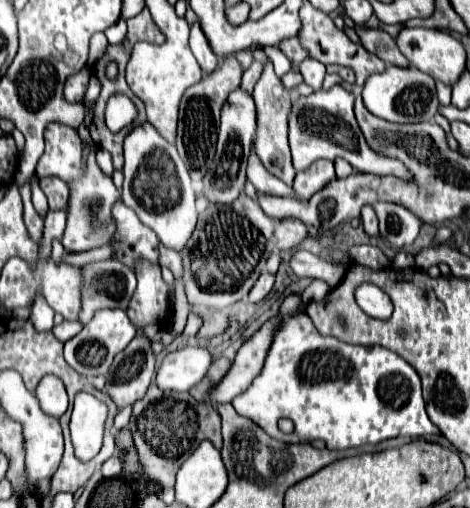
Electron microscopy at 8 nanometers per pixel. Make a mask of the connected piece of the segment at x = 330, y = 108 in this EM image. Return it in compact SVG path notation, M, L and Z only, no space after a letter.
M332 87L330 91L314 91L308 97L296 97L292 101L292 111L288 117L288 137L290 149L296 171L306 169L318 159L336 161L336 157L346 159L358 173L372 173L372 175L394 175L404 183L410 183L414 175L402 165L398 159L380 155L372 151L356 123L354 117L354 95L350 95L342 87Z

